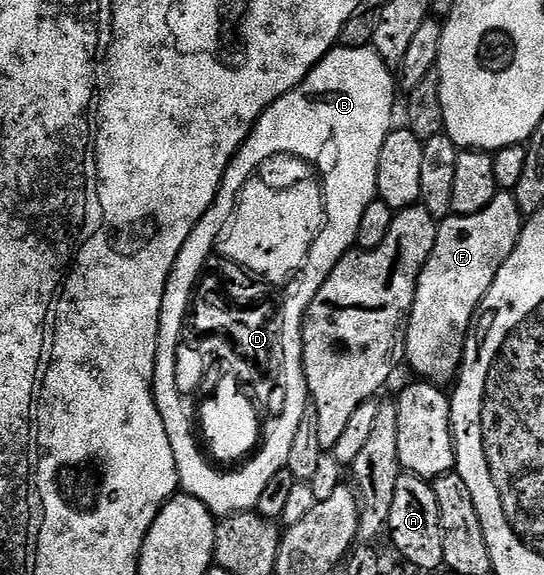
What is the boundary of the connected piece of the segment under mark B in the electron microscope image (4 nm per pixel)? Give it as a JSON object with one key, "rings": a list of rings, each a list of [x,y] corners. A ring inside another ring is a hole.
{"rings":[[[334,46],[332,50],[330,50],[325,57],[321,61],[318,62],[310,70],[309,73],[303,78],[303,82],[299,82],[295,85],[293,89],[290,90],[287,94],[283,94],[283,98],[279,98],[278,100],[273,103],[270,108],[267,108],[265,112],[259,117],[257,120],[257,125],[254,126],[253,132],[250,136],[245,139],[243,142],[243,146],[236,152],[233,156],[233,160],[229,163],[229,168],[225,171],[225,177],[223,178],[223,182],[221,183],[221,189],[217,191],[217,197],[215,198],[215,202],[210,206],[207,210],[207,214],[203,214],[203,218],[200,222],[197,223],[195,226],[195,230],[191,230],[191,238],[187,238],[187,242],[183,246],[183,250],[179,250],[179,258],[175,262],[175,266],[171,270],[171,274],[169,275],[169,281],[167,282],[167,286],[165,287],[165,293],[163,294],[163,310],[161,311],[161,329],[159,330],[159,338],[157,339],[157,369],[155,370],[155,374],[153,375],[153,396],[157,400],[157,409],[159,410],[159,414],[163,418],[163,426],[167,426],[167,438],[171,442],[171,450],[175,454],[175,466],[177,467],[177,483],[179,485],[180,491],[184,493],[186,496],[194,496],[195,498],[199,498],[199,502],[203,502],[203,506],[207,506],[210,510],[213,511],[214,517],[217,518],[224,518],[227,516],[234,516],[237,512],[248,512],[250,510],[256,509],[257,503],[259,502],[259,498],[262,497],[263,490],[267,487],[267,482],[274,477],[275,474],[278,474],[279,470],[285,467],[285,463],[287,462],[287,454],[291,454],[291,445],[295,443],[295,433],[299,431],[299,422],[303,422],[303,414],[305,413],[306,408],[310,407],[311,401],[309,398],[309,387],[307,386],[307,382],[305,381],[305,371],[303,370],[303,342],[301,341],[301,327],[303,326],[303,322],[305,321],[305,311],[311,306],[311,302],[315,298],[315,294],[319,294],[319,290],[323,286],[323,282],[329,277],[331,274],[331,270],[335,270],[335,266],[340,262],[342,258],[344,258],[348,252],[356,245],[357,243],[357,235],[359,234],[359,222],[363,219],[363,210],[367,210],[367,206],[371,206],[371,202],[377,199],[377,175],[379,174],[379,150],[383,150],[383,142],[387,138],[387,134],[389,131],[394,127],[395,121],[393,121],[393,88],[395,92],[395,76],[391,73],[390,65],[385,64],[383,62],[383,58],[379,58],[379,54],[372,46],[368,48],[342,48],[340,46]],[[207,248],[221,248],[225,254],[229,254],[229,256],[233,256],[233,258],[237,258],[239,262],[243,262],[243,264],[247,264],[247,266],[251,266],[253,270],[257,270],[257,272],[261,272],[261,274],[265,274],[265,276],[269,276],[271,280],[275,280],[275,282],[281,282],[281,280],[287,280],[287,282],[293,282],[293,286],[291,286],[291,290],[289,290],[289,298],[287,298],[287,308],[285,308],[285,368],[287,368],[287,382],[289,382],[289,386],[287,386],[287,404],[285,404],[285,412],[283,412],[283,416],[281,418],[273,418],[271,414],[269,414],[269,404],[271,404],[271,400],[245,400],[247,398],[247,380],[229,380],[229,350],[215,350],[215,346],[211,346],[211,344],[199,344],[199,342],[187,342],[187,340],[181,340],[181,338],[177,338],[177,332],[179,332],[179,322],[181,322],[181,318],[183,318],[183,312],[185,312],[185,302],[187,302],[187,296],[189,296],[189,288],[191,288],[191,282],[195,280],[195,274],[197,274],[197,270],[199,270],[199,264],[203,262],[203,250],[207,250]],[[175,344],[185,344],[185,346],[191,346],[195,352],[197,352],[197,356],[199,356],[199,362],[193,362],[193,364],[199,364],[199,380],[197,380],[197,384],[193,386],[193,388],[189,388],[189,390],[177,390],[175,388],[175,376],[173,376],[173,350],[175,350]],[[213,468],[241,468],[238,472],[216,472]]]}

